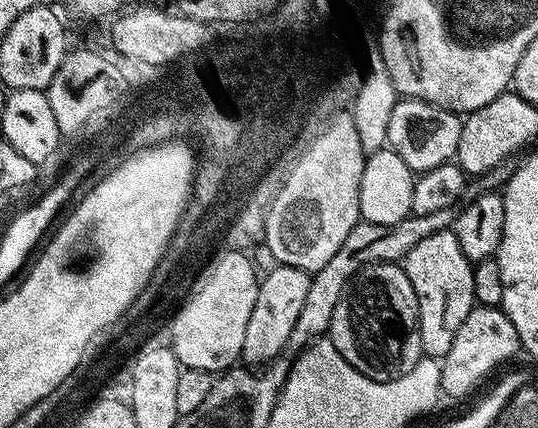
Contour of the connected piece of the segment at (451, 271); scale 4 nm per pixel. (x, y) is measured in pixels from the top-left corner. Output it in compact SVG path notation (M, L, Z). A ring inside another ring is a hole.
M454 230L433 233L418 241L409 249L401 266L406 271L417 297L419 310L419 332L424 356L436 361L442 360L449 353L465 317L475 306L475 272L473 265L461 253Z

